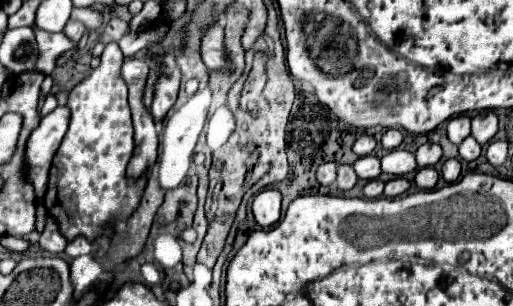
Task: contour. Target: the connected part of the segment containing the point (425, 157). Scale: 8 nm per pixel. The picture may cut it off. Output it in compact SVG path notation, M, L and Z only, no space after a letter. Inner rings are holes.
M422 144L422 146L416 150L418 168L434 166L440 158L442 158L442 148L440 148L440 144Z

